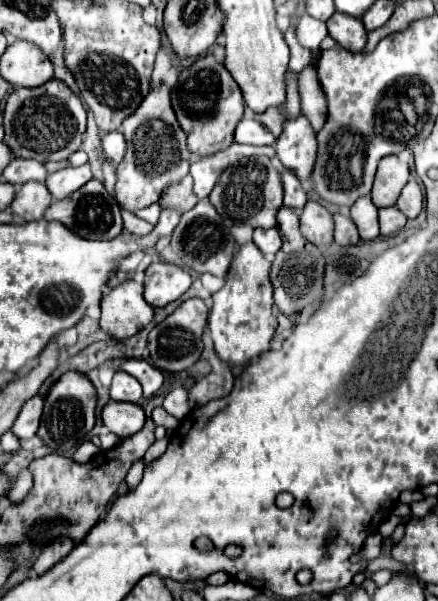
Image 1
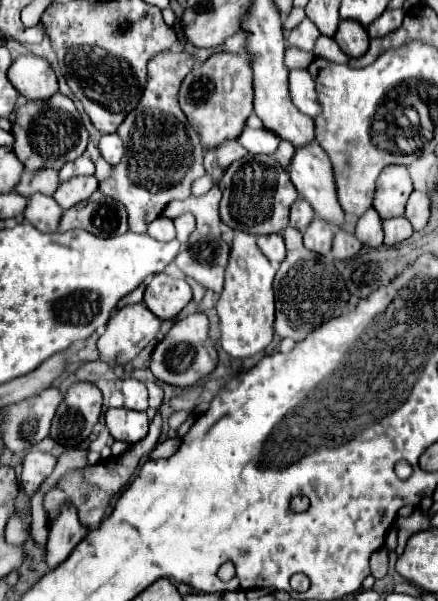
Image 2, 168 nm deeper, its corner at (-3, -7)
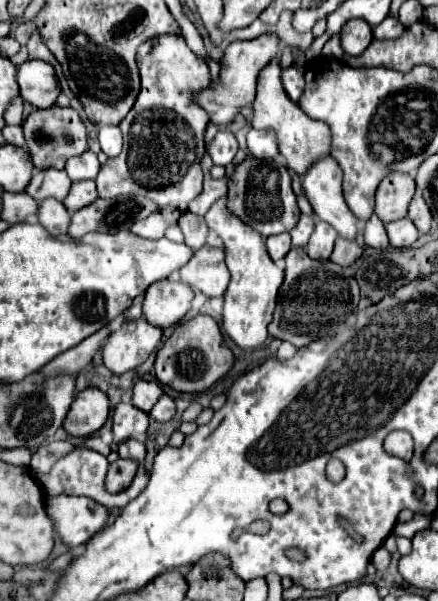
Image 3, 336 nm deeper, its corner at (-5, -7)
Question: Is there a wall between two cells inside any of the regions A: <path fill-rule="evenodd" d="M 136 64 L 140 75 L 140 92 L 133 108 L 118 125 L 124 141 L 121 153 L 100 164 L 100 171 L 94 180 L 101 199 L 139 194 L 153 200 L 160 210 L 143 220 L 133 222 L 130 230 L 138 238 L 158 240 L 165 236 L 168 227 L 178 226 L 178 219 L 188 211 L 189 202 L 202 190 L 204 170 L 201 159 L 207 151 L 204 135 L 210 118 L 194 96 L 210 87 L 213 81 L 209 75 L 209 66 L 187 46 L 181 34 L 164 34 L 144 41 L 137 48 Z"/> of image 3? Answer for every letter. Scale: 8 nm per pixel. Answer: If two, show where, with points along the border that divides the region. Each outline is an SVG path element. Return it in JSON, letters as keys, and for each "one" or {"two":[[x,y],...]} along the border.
{"A":"one"}

